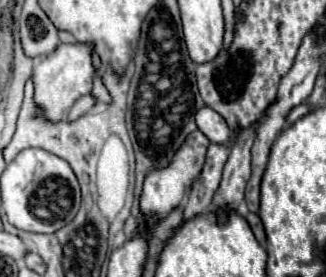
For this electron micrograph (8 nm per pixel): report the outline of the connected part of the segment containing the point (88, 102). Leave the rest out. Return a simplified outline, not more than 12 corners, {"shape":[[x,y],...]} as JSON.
{"shape":[[83,95],[71,107],[69,119],[85,115],[93,105],[93,95]]}

